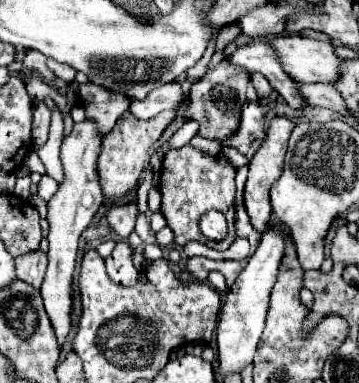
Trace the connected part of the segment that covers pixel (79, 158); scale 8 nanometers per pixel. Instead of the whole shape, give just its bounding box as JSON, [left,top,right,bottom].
[40,121,104,345]

